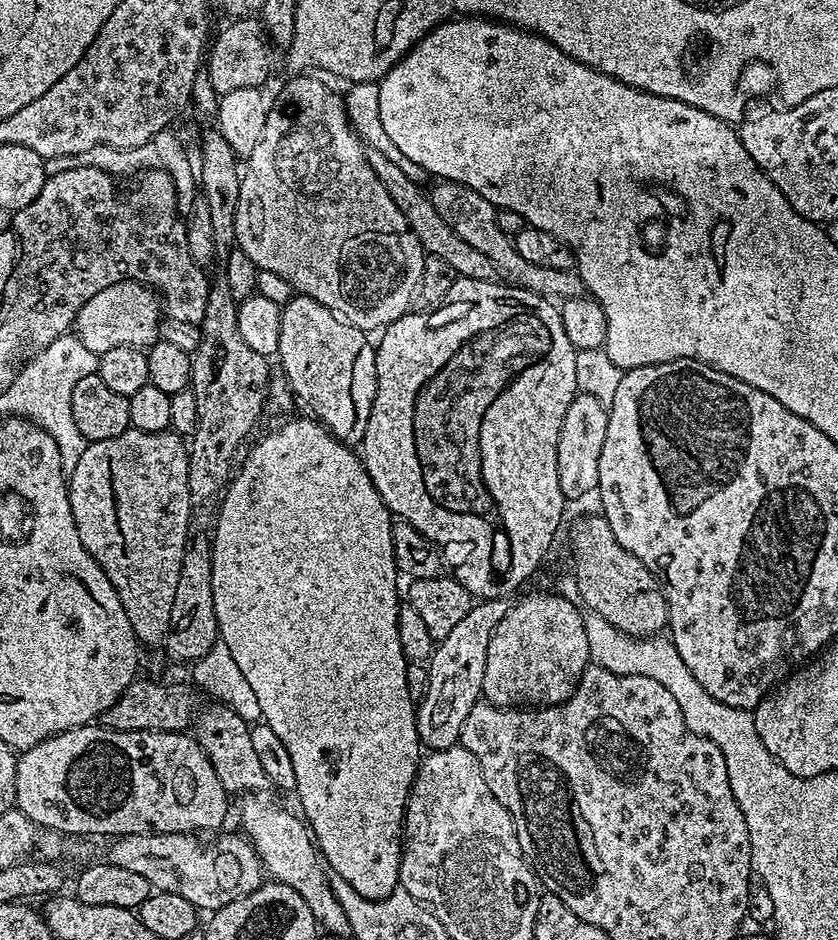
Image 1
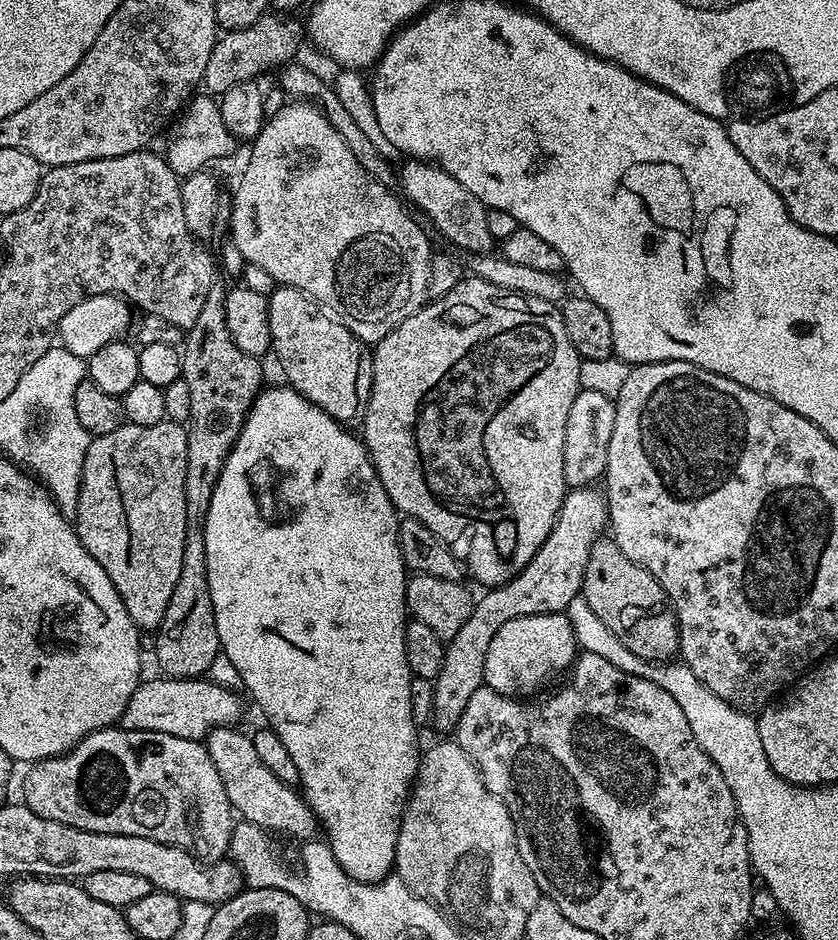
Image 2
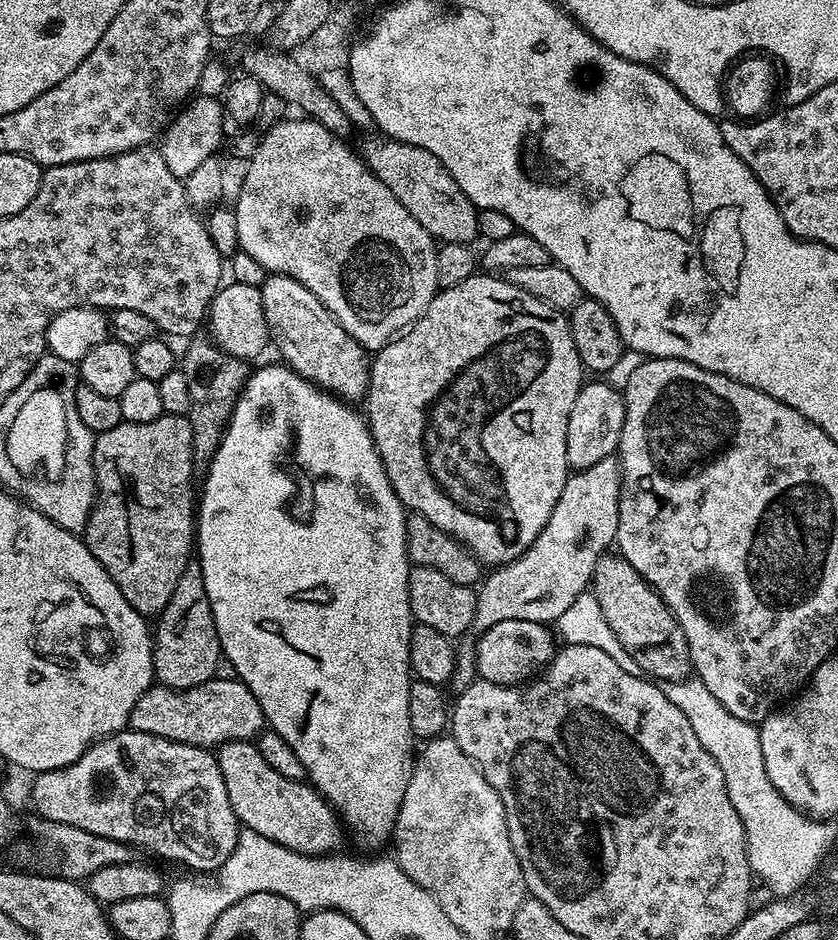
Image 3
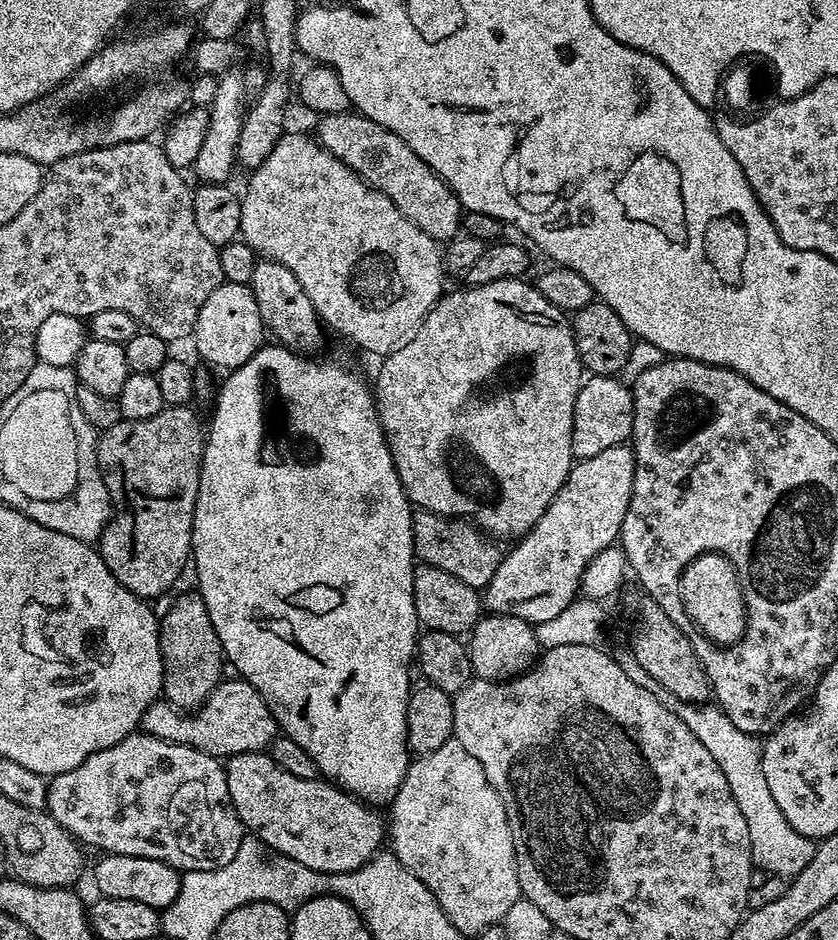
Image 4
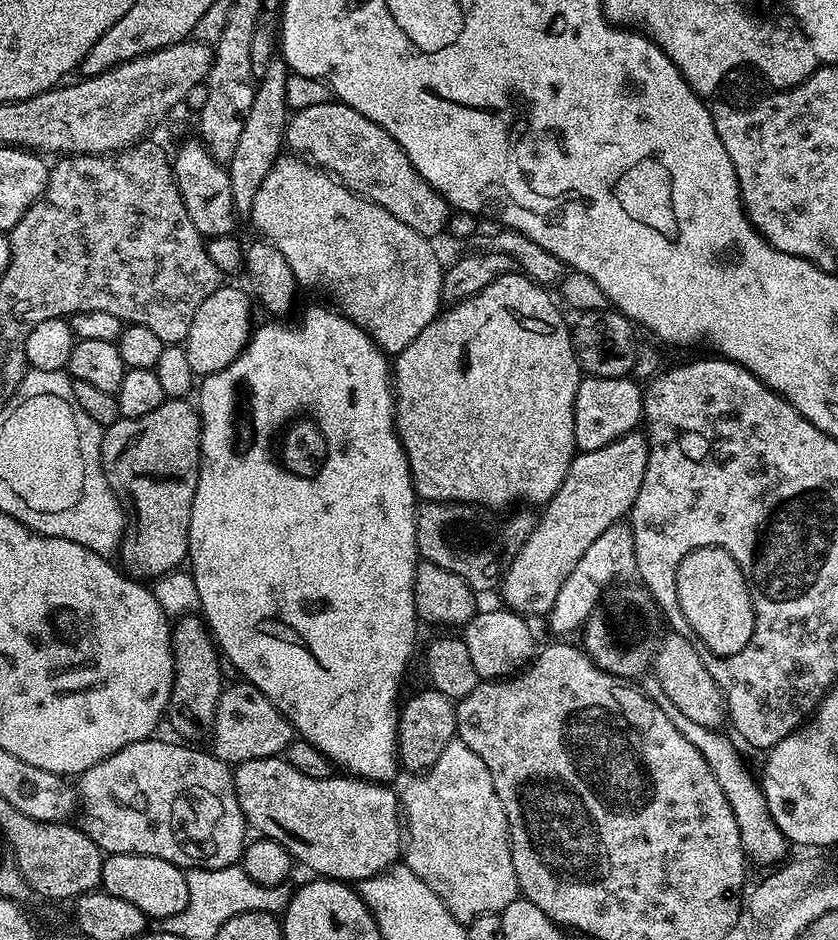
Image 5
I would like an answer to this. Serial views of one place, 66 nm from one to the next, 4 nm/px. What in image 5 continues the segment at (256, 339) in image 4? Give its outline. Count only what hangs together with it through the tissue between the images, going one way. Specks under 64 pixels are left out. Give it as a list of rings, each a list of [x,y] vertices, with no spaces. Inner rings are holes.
[[[222,286],[198,306],[194,313],[194,322],[190,322],[188,337],[183,342],[186,350],[186,358],[190,360],[190,366],[197,377],[203,378],[230,366],[234,358],[244,353],[244,347],[254,328],[252,324],[252,300],[249,293],[243,287],[228,288]]]

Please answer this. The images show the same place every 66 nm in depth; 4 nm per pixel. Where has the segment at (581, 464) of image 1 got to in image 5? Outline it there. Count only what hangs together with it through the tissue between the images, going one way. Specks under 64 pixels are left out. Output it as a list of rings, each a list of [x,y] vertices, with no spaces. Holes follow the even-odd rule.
[[[585,375],[578,386],[574,402],[574,438],[581,452],[598,450],[614,443],[628,432],[637,431],[644,414],[644,393],[641,385],[628,376],[602,378]]]

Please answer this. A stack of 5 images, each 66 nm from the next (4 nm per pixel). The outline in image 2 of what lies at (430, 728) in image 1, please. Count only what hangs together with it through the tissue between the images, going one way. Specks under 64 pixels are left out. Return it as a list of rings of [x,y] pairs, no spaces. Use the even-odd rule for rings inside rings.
[[[595,487],[573,488],[565,495],[560,516],[534,558],[530,558],[522,571],[505,584],[487,589],[483,593],[485,596],[473,603],[470,618],[466,618],[462,630],[447,641],[442,670],[438,670],[432,686],[434,706],[431,727],[444,732],[440,734],[448,734],[455,729],[462,718],[462,710],[466,710],[466,702],[470,702],[470,694],[484,684],[486,650],[490,646],[490,638],[498,634],[501,626],[524,615],[564,612],[572,599],[581,595],[586,558],[590,556],[594,542],[605,535],[608,527],[608,506],[605,497]]]

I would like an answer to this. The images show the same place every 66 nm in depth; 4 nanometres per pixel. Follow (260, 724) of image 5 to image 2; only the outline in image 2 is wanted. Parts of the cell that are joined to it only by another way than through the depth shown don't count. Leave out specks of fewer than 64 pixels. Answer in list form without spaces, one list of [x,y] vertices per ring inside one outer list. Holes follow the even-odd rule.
[[[207,678],[161,679],[141,679],[134,694],[130,694],[130,702],[126,702],[126,710],[122,710],[119,727],[131,732],[174,734],[174,738],[203,741],[215,728],[239,725],[244,712],[239,691],[218,686]]]

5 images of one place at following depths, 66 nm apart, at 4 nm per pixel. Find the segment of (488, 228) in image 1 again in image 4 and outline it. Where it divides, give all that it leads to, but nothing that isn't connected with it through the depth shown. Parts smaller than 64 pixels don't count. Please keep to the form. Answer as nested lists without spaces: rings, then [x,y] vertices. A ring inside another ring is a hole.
[[[352,110],[329,112],[321,115],[319,120],[320,125],[314,136],[320,145],[334,154],[334,158],[350,166],[350,170],[357,172],[370,187],[386,194],[386,198],[390,198],[390,202],[394,202],[394,206],[402,210],[402,214],[406,214],[406,218],[410,218],[418,230],[437,242],[451,241],[461,231],[460,199],[441,176],[435,176],[430,166],[426,166],[426,162],[422,162],[422,158],[418,158],[418,154],[414,154],[414,150],[410,150],[402,138],[398,138],[398,134]]]

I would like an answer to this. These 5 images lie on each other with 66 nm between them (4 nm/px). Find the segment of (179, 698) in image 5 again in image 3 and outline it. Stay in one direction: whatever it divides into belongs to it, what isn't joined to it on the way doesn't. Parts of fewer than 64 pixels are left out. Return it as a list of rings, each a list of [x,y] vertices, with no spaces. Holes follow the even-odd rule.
[[[199,561],[188,562],[156,623],[158,626],[156,628],[155,625],[153,633],[152,662],[155,666],[155,679],[163,687],[184,691],[216,676],[223,652],[214,626],[213,611],[206,598],[206,586],[202,581]]]

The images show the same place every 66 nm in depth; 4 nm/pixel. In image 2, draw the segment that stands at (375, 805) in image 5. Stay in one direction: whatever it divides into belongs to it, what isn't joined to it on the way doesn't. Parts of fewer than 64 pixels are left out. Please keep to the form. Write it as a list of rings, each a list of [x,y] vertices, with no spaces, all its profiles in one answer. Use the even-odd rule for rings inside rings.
[[[232,726],[215,728],[206,738],[210,762],[214,762],[218,778],[222,778],[222,786],[226,786],[226,798],[233,809],[243,819],[254,822],[269,834],[285,832],[288,836],[297,836],[300,842],[315,837],[318,821],[308,801],[293,785],[278,782],[276,775],[258,759],[258,753],[254,751],[254,742],[247,731],[236,731],[240,730]]]

